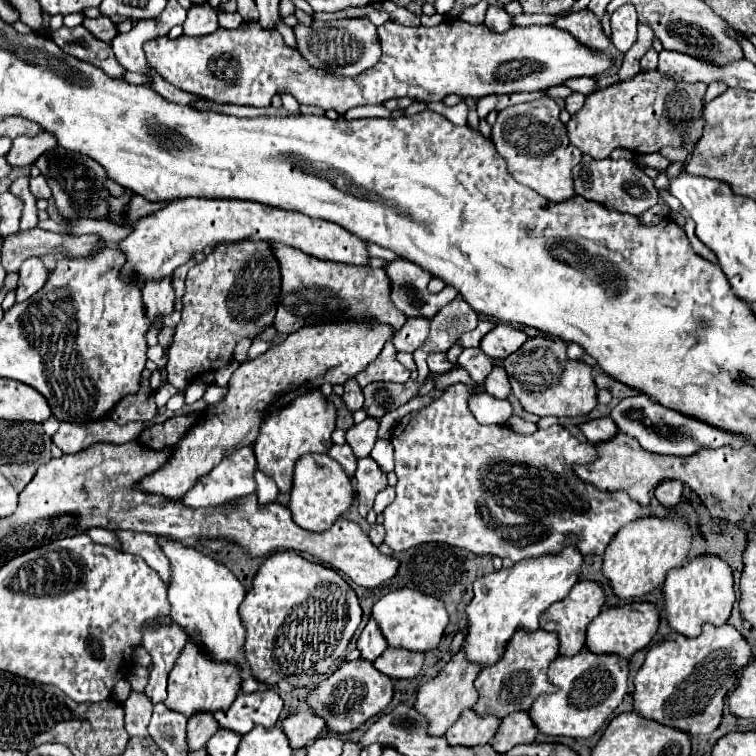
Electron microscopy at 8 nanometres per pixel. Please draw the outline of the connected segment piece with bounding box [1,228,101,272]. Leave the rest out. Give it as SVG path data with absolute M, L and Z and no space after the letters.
M31 228L27 232L17 232L3 240L1 260L7 272L17 272L21 262L31 256L45 254L63 254L65 258L79 258L91 254L101 244L97 234L71 236L71 234L53 234L41 228Z

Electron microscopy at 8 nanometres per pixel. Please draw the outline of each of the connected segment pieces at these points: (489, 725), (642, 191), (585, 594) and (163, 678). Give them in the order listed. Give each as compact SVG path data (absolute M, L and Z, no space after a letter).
M465 710L459 720L445 732L445 738L449 744L459 744L459 746L477 746L477 744L487 744L495 736L501 720L493 714L477 714L475 710Z
M587 156L581 158L581 162L573 168L573 180L575 180L575 192L587 200L601 202L613 210L639 216L651 206L657 204L657 188L653 186L653 180L641 172L635 162L631 160L591 160Z
M579 580L573 588L571 594L567 598L563 598L563 602L555 602L555 606L551 606L551 610L543 612L541 618L541 628L555 632L559 636L559 654L563 656L573 656L577 654L583 646L585 646L585 630L587 624L601 612L605 604L605 592L601 582L593 582L593 580Z
M159 616L151 620L143 630L143 648L153 658L153 668L145 694L153 704L167 698L167 676L183 646L187 644L187 632L177 626L171 616Z

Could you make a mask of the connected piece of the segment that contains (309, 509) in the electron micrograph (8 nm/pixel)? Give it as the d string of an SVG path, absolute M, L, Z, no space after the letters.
M307 454L295 464L289 510L297 526L309 532L325 532L337 518L341 518L353 506L353 502L355 502L355 492L349 476L327 454Z

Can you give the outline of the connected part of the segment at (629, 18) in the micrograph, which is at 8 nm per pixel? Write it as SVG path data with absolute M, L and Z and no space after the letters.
M631 4L617 8L611 14L611 42L619 52L627 52L635 42L637 34L637 12Z

